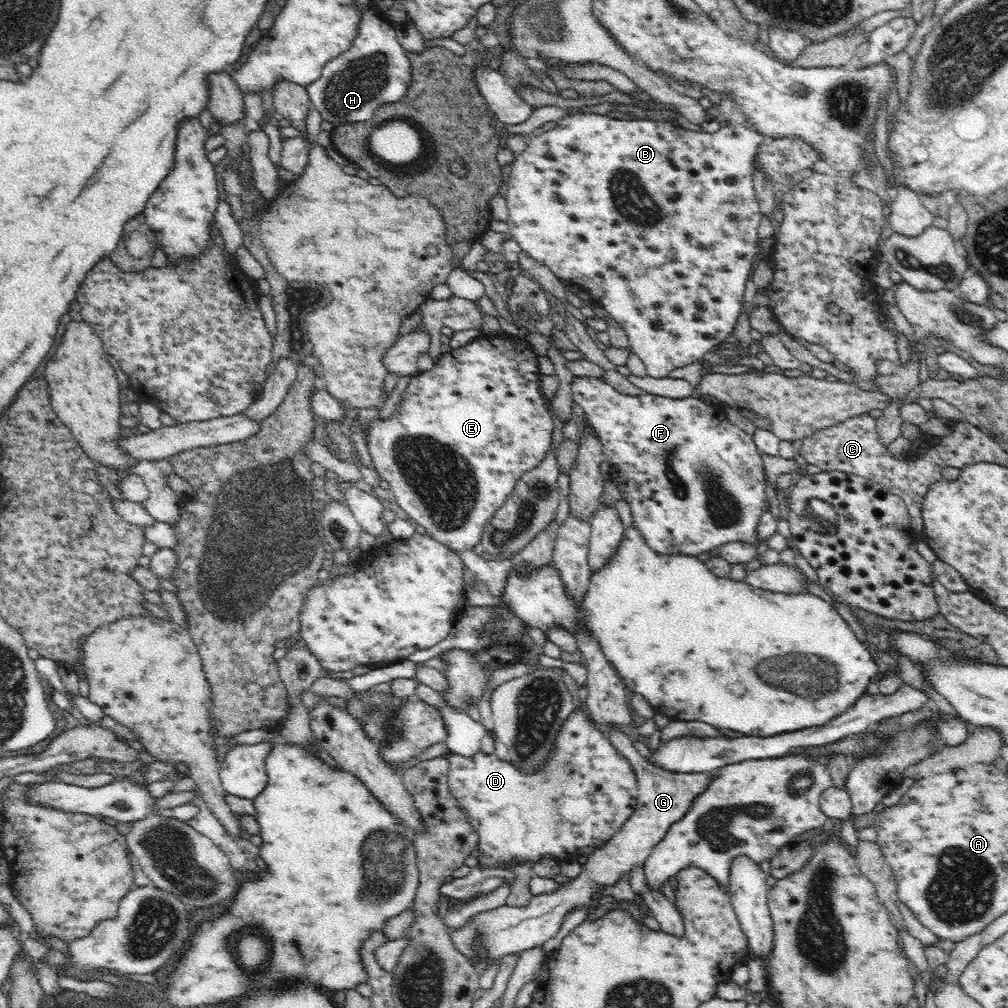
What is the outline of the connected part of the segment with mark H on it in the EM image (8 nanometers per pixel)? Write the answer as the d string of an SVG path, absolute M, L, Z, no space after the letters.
M366 9L359 30L361 30L359 37L353 47L326 65L321 70L319 79L305 86L311 106L316 110L322 110L322 118L333 122L336 126L369 121L374 116L375 110L380 109L378 106L408 99L410 95L408 90L411 82L411 56L398 43L396 27L389 24L383 13L376 12L376 9Z

